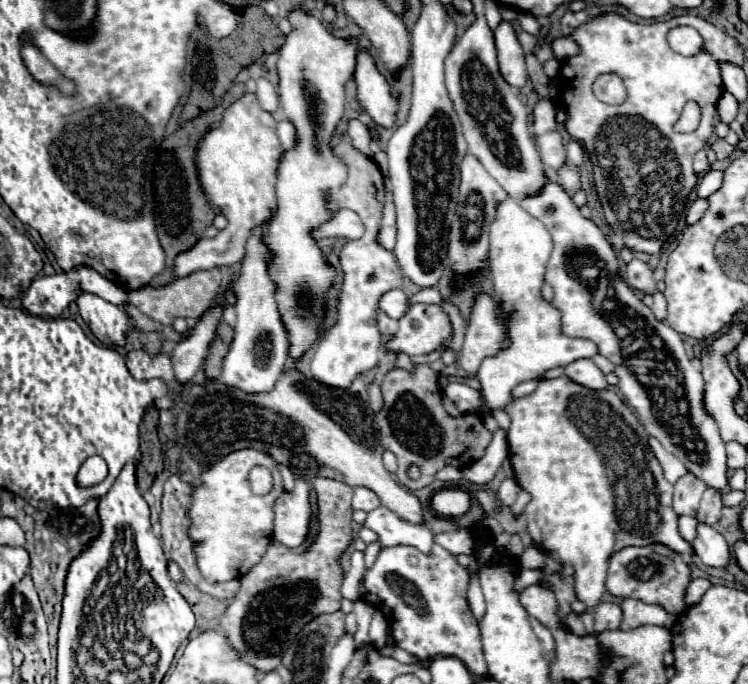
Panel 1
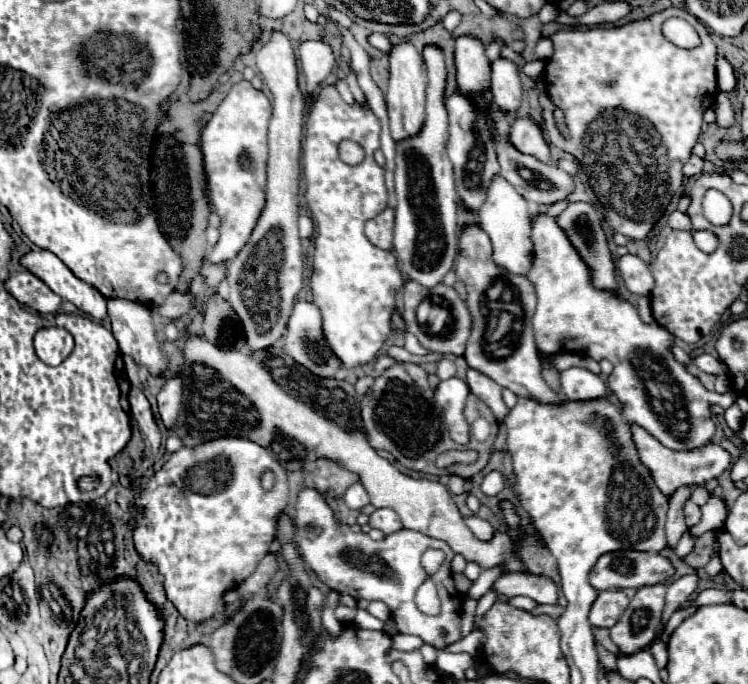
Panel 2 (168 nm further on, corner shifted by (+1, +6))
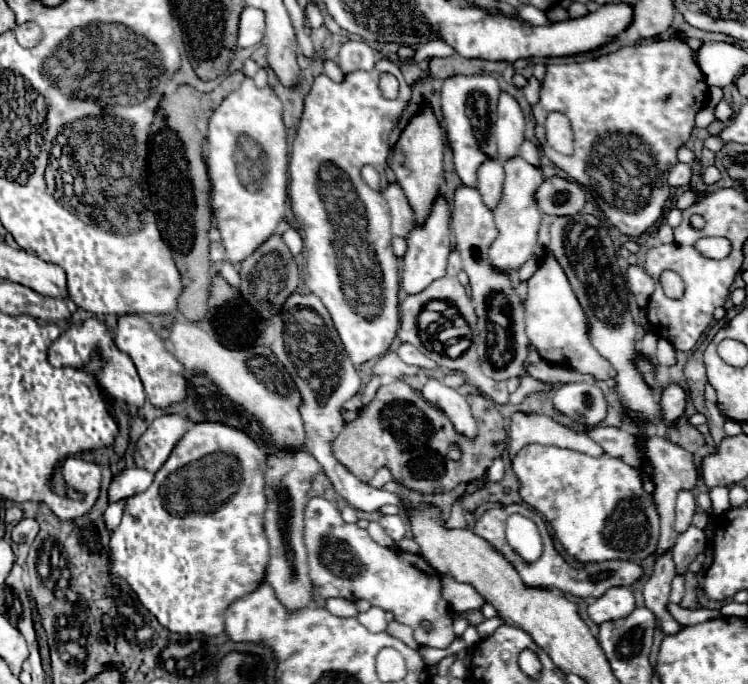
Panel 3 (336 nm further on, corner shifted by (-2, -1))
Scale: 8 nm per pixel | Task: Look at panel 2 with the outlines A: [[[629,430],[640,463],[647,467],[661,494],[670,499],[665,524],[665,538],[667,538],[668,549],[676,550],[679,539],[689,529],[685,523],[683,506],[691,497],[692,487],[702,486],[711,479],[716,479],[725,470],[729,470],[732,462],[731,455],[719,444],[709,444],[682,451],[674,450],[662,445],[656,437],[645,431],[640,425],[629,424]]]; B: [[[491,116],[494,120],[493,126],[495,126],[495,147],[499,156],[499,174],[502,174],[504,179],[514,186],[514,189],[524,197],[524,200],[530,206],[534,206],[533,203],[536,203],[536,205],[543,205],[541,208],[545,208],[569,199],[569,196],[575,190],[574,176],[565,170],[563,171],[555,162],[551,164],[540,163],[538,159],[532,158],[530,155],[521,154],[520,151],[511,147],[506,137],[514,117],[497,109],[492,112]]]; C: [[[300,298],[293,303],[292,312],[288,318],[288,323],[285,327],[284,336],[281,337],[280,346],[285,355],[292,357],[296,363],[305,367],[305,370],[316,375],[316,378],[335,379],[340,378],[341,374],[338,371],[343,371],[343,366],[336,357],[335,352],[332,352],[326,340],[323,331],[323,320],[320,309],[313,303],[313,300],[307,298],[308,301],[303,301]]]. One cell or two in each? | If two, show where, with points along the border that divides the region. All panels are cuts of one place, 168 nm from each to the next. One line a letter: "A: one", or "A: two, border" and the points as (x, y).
A: two, border (691, 487), (689, 485), (681, 486), (671, 498)
B: one
C: one

